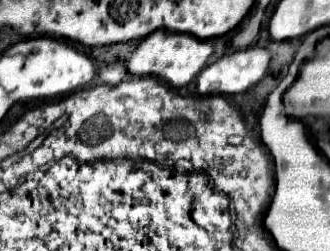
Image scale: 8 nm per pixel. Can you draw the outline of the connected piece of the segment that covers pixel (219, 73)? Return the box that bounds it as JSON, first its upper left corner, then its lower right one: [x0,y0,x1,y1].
[197,46,269,94]

